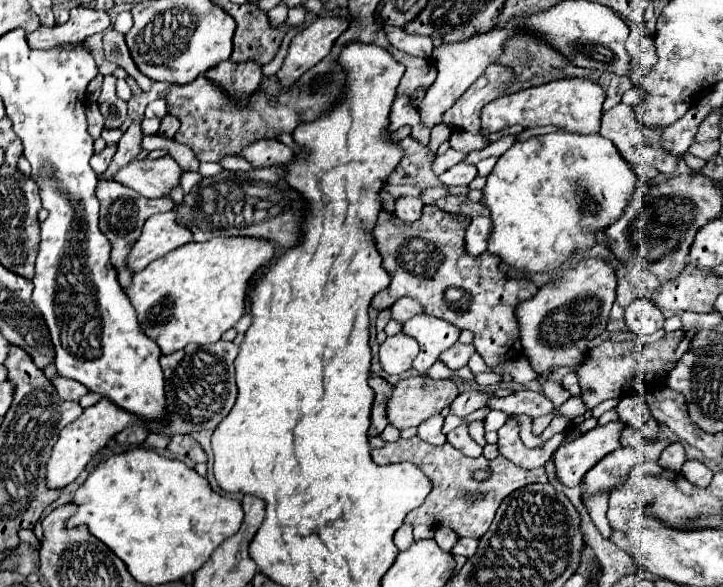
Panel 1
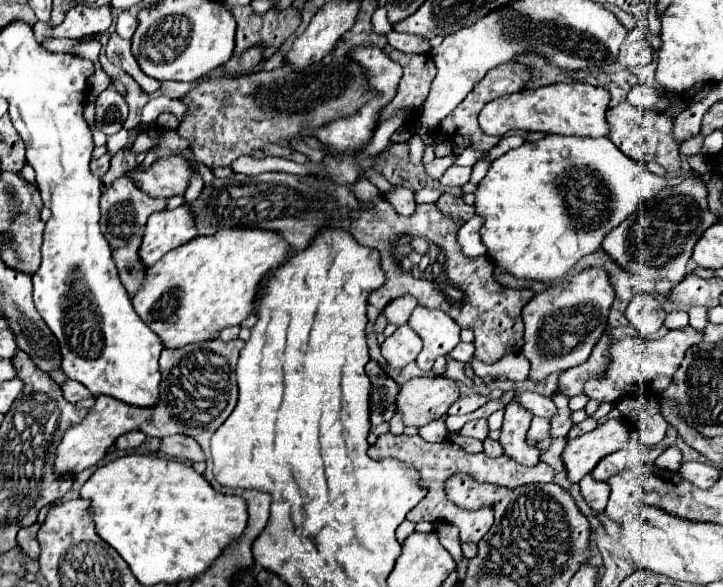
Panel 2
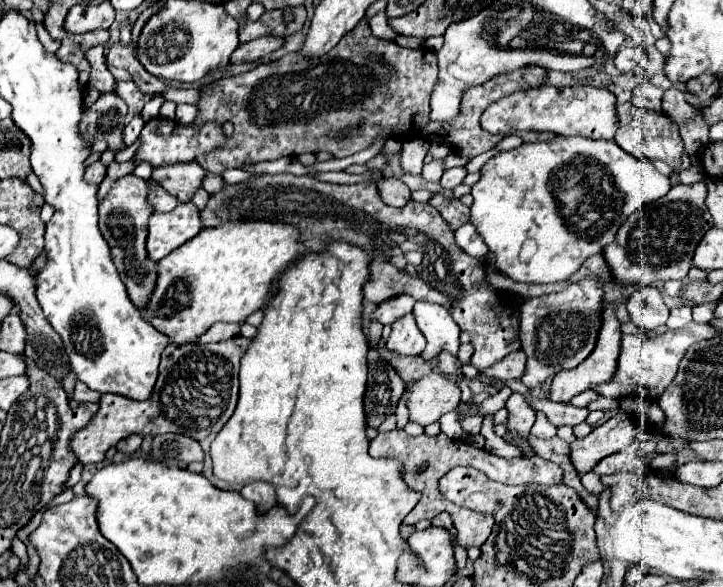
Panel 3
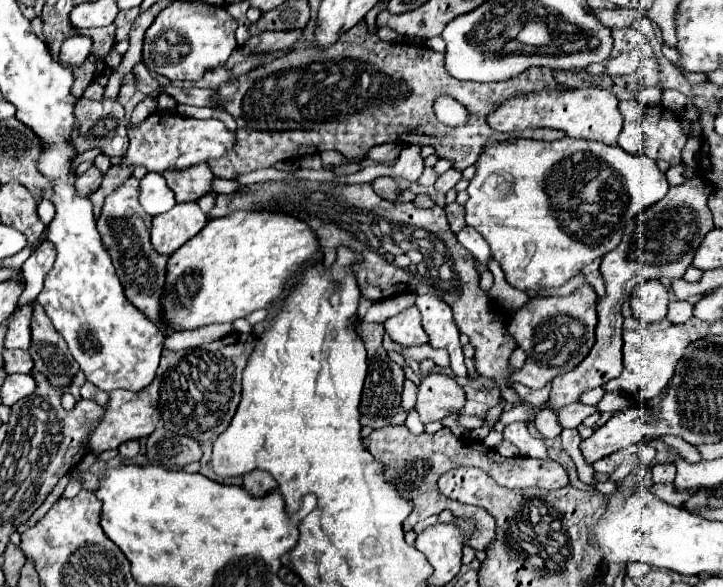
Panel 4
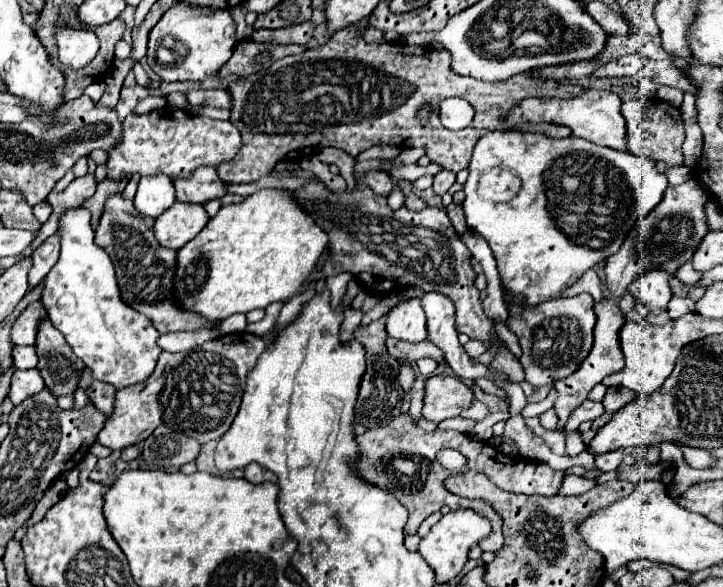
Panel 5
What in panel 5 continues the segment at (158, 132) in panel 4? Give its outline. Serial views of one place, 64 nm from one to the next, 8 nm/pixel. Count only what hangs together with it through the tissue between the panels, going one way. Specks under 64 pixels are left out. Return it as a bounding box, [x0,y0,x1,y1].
[108,106,242,178]

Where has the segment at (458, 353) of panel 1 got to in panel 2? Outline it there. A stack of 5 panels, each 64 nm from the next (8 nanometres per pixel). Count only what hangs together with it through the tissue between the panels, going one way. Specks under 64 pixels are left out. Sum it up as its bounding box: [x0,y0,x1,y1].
[448,342,474,364]

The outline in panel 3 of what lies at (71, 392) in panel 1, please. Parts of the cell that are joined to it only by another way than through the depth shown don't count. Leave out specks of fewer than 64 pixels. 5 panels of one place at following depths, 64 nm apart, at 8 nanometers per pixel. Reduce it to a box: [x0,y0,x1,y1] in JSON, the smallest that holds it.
[70,382,100,402]

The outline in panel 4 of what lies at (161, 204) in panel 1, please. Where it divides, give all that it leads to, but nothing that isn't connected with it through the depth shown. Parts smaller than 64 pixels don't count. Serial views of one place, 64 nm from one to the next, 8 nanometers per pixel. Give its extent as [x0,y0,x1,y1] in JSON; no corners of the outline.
[98,176,168,320]

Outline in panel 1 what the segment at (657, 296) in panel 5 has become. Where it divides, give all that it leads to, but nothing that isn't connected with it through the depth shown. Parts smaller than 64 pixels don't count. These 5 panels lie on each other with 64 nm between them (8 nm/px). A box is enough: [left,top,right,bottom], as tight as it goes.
[624,298,664,336]

